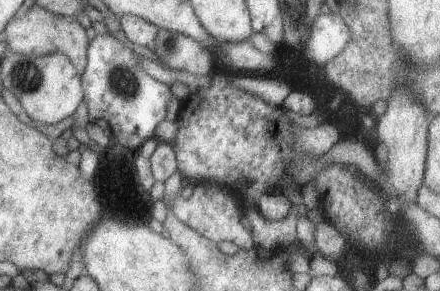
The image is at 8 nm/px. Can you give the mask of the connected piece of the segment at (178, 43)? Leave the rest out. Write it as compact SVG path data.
M160 29L152 49L167 69L205 77L212 73L214 55L193 38Z

